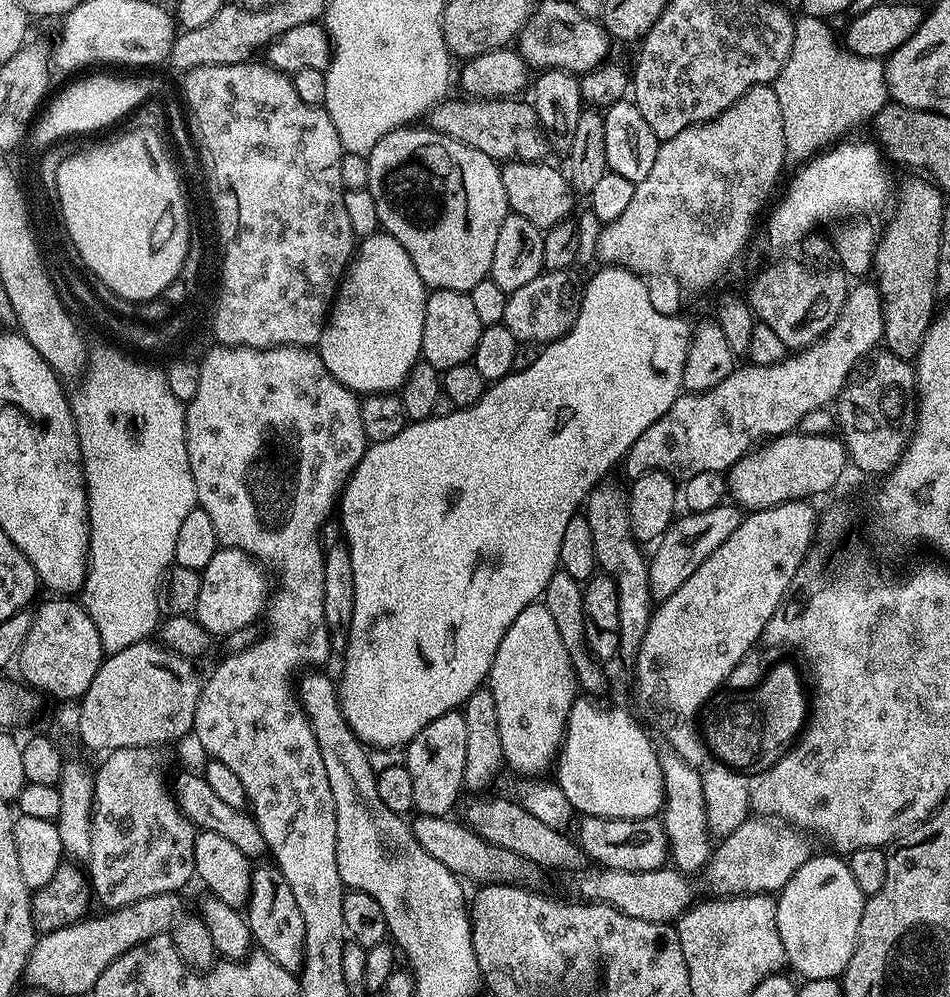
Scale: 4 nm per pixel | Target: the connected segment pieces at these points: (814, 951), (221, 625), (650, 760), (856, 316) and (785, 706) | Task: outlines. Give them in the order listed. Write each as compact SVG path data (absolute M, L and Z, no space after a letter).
M813 854L806 863L798 866L798 870L794 870L790 882L786 882L786 886L775 897L778 934L782 938L787 963L793 964L804 975L805 981L836 980L843 977L858 942L858 926L862 922L866 897L862 890L858 890L858 882L854 882L854 874L850 874L847 859L831 855Z
M237 548L217 550L200 572L200 581L202 590L198 590L194 618L213 638L226 638L232 631L255 625L268 607L270 580L265 569L259 560Z
M578 698L566 722L564 743L554 764L554 782L566 794L580 816L605 816L623 820L647 820L664 807L664 779L657 745L652 745L644 728L624 708L607 708L596 698Z
M875 283L860 284L857 288L856 285L849 287L848 297L831 332L821 336L810 347L789 354L782 362L770 366L749 363L748 368L737 367L730 378L714 386L714 390L681 394L674 406L670 406L670 410L666 410L666 414L662 414L662 418L658 418L654 426L649 426L642 438L634 442L634 446L630 446L622 461L627 479L633 481L648 472L666 472L677 481L683 482L694 478L694 474L707 476L727 473L732 465L753 451L754 446L773 436L784 436L787 432L797 431L803 425L800 423L811 412L816 412L827 404L829 407L857 371L856 363L859 360L867 361L881 347L883 339L882 305Z
M782 662L758 686L732 699L717 712L712 739L707 739L707 747L711 753L713 750L713 757L717 761L745 774L760 775L776 764L785 750L799 737L807 723L809 710L806 686L805 683L803 686L799 672L790 663Z

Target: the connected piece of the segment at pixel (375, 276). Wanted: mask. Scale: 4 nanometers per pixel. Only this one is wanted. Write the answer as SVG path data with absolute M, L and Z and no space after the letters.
M383 230L374 233L373 236L363 237L363 239L355 245L352 260L349 262L347 270L344 271L344 278L340 281L336 298L332 302L324 326L324 332L320 335L318 351L322 362L326 366L326 370L330 370L330 374L334 374L334 378L338 378L338 382L342 382L342 386L346 386L351 392L357 394L395 393L397 390L403 388L406 378L410 374L410 370L421 359L420 351L422 350L422 326L424 325L425 299L426 286L422 282L418 270L414 270L414 262L410 262L410 254L406 254L406 250L402 250L402 246L398 246L396 239Z

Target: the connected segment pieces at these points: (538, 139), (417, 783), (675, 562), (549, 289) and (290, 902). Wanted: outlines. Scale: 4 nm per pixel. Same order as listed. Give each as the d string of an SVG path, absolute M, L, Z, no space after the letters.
M445 98L435 104L426 113L427 127L432 128L438 134L446 134L446 138L454 138L466 146L474 146L474 150L482 150L491 160L507 162L509 160L530 160L540 162L545 159L550 148L550 140L544 127L538 122L538 114L531 103L524 98L460 98L464 100L452 100Z
M457 710L434 718L406 745L410 778L414 785L414 809L422 816L448 816L464 788L466 770L466 718Z
M722 502L705 512L682 516L673 519L672 525L655 545L656 553L648 560L648 581L656 602L670 598L670 594L674 594L674 590L678 590L678 586L682 586L682 582L686 582L686 578L690 578L690 574L694 574L694 570L698 570L698 566L702 566L702 562L706 562L706 558L710 558L710 554L714 554L734 530L738 530L742 512L735 503Z
M545 270L534 278L534 282L526 282L526 286L511 292L506 302L503 323L518 342L543 346L559 340L572 329L578 318L581 289L578 284L576 288L575 282L568 275L567 271Z
M271 863L263 864L252 869L246 905L246 919L252 931L252 939L255 947L278 962L278 966L299 973L304 967L306 922L302 922L302 910L298 910L298 902L294 902L294 893L290 891L290 886L286 886L286 878L280 869Z

